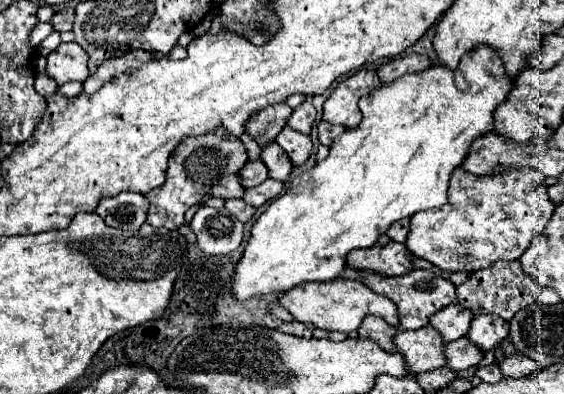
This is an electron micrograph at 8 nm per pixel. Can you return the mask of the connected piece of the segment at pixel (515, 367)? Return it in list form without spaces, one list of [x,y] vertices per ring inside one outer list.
[[[513,353],[505,357],[499,367],[505,377],[527,377],[539,369],[539,365],[531,361],[531,357],[523,357],[523,353]]]

